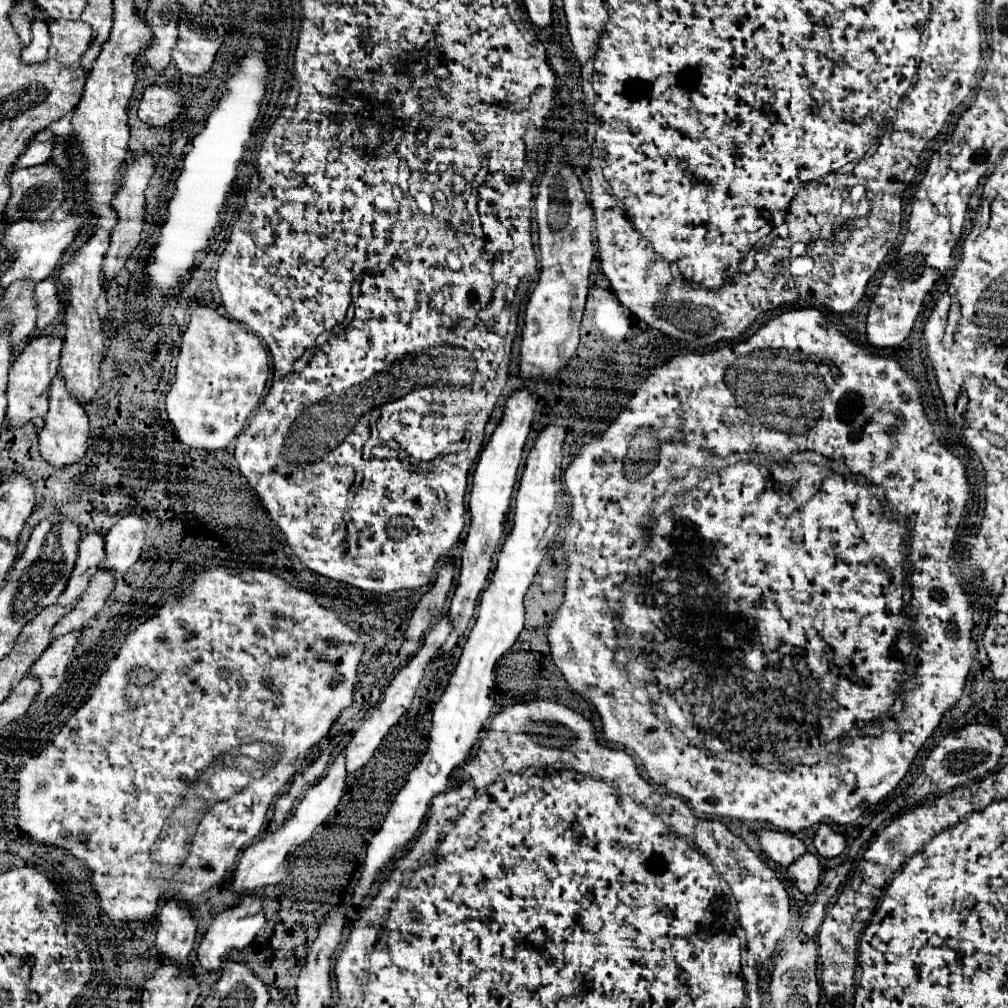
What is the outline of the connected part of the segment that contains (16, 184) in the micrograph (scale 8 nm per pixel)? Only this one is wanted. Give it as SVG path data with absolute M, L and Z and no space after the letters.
M53 162L49 164L41 164L41 166L33 166L33 168L21 168L21 170L13 170L11 176L11 198L9 204L5 208L9 220L21 220L21 218L35 218L35 220L47 220L63 202L65 202L65 174L61 172L61 168Z

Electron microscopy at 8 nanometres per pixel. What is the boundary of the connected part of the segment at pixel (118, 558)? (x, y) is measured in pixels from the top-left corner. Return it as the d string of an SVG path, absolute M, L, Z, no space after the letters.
M135 514L123 516L105 536L105 552L107 552L105 568L113 570L115 576L125 574L139 560L143 544L145 544L145 538L147 538L147 522L141 516L135 516Z

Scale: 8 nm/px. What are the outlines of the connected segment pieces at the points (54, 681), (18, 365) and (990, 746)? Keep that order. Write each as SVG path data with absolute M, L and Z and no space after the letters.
M73 630L65 636L55 638L49 644L49 648L41 654L41 658L31 666L31 674L41 680L41 692L37 700L47 700L61 686L73 648L79 642L79 636L81 630Z
M37 336L15 358L15 362L9 370L9 388L7 388L7 398L9 398L7 418L9 418L11 426L23 426L25 422L43 418L47 414L49 386L51 386L51 380L59 372L61 348L63 348L63 338L59 338L59 336Z
M969 724L969 726L963 726L959 732L945 736L925 760L925 770L921 772L921 776L913 782L913 786L909 786L905 804L913 806L919 800L923 800L927 794L947 792L987 776L997 766L1005 742L1007 742L1007 736L997 726L989 726L989 724Z

